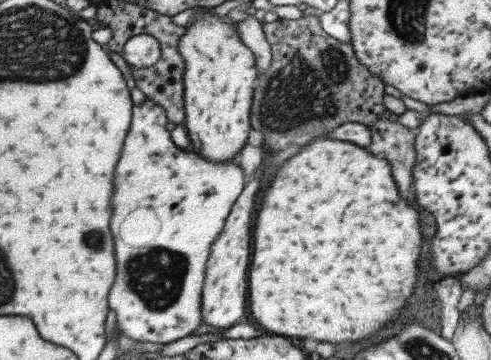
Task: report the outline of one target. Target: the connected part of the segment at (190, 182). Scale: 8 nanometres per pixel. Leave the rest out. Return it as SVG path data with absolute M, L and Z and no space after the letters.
M152 100L132 104L130 123L113 172L109 230L115 250L115 280L107 293L117 329L131 340L165 344L189 336L200 324L201 287L211 244L224 226L246 179L237 158L209 162L191 150L176 147L165 129L164 110Z

